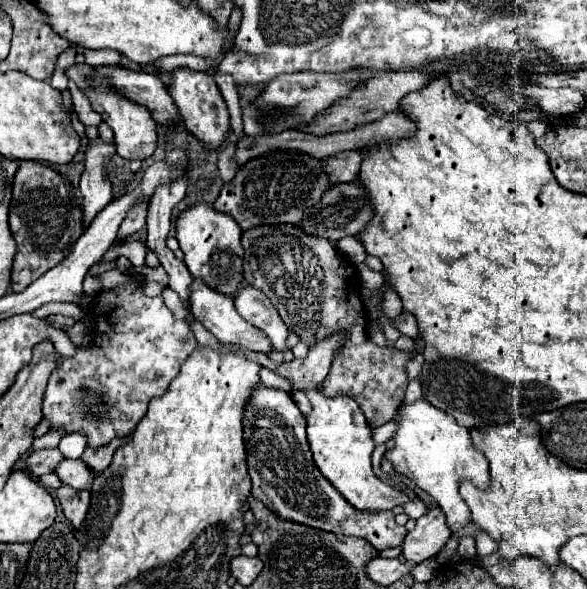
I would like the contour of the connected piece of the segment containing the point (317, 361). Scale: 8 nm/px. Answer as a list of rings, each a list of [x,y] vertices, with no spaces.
[[[335,334],[335,336],[319,342],[315,348],[311,348],[309,356],[305,360],[293,360],[293,362],[285,362],[285,364],[277,364],[273,360],[269,360],[267,354],[255,354],[255,352],[247,352],[247,350],[245,350],[245,354],[249,356],[249,360],[257,360],[257,364],[261,364],[263,368],[287,378],[291,382],[293,392],[297,392],[297,390],[305,392],[309,388],[323,386],[331,360],[343,342],[345,342],[345,334]]]

